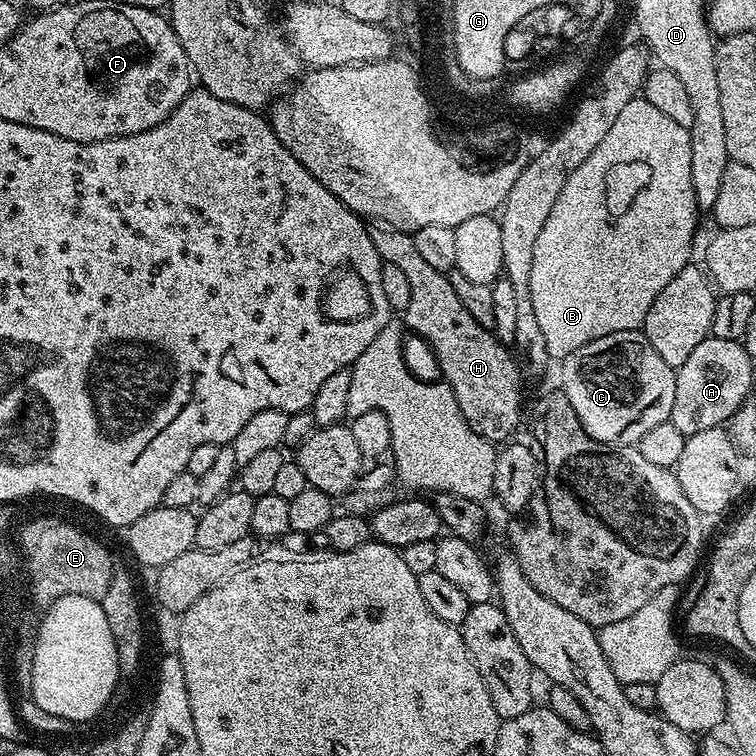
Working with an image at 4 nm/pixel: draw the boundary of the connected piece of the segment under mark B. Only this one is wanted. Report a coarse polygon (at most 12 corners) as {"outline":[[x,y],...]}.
{"outline":[[643,98],[534,243],[549,357],[640,330],[693,259],[690,132]]}

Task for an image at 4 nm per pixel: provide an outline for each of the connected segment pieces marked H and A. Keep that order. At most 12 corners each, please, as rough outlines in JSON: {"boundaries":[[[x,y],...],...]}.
{"boundaries":[[[376,222],[381,261],[410,282],[407,331],[432,347],[462,418],[504,442],[522,371],[474,322],[412,233]],[[708,335],[676,369],[670,423],[686,438],[749,399],[754,357]]]}

